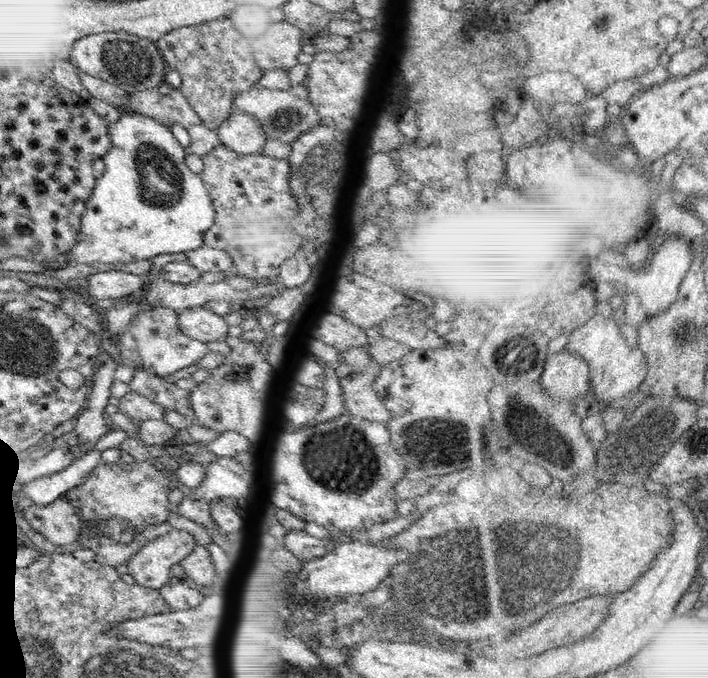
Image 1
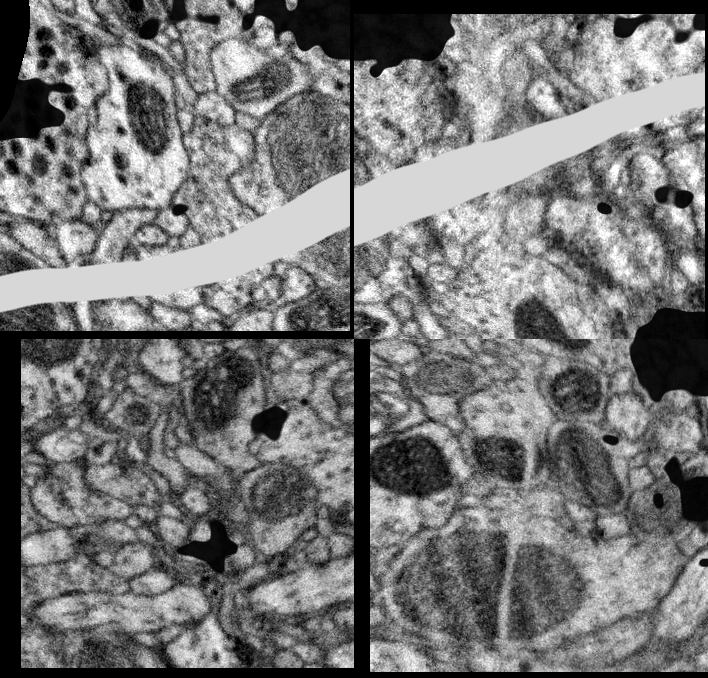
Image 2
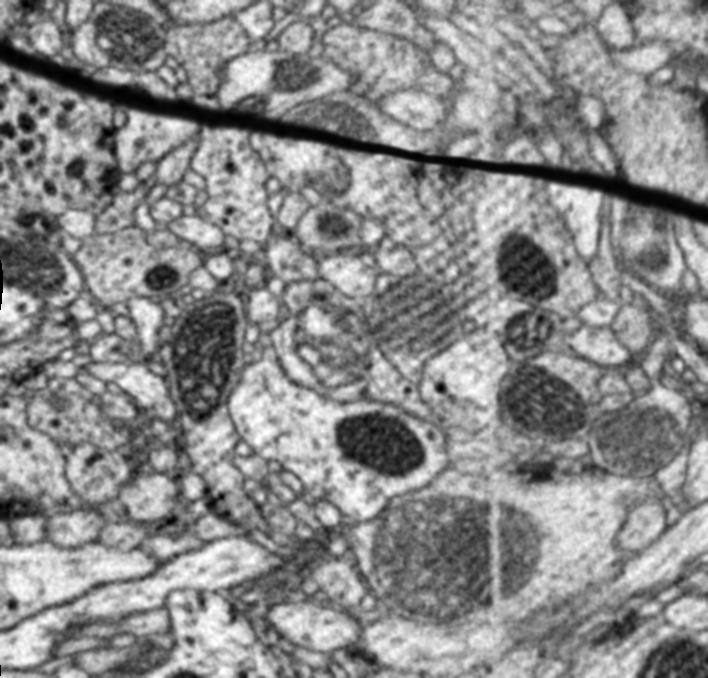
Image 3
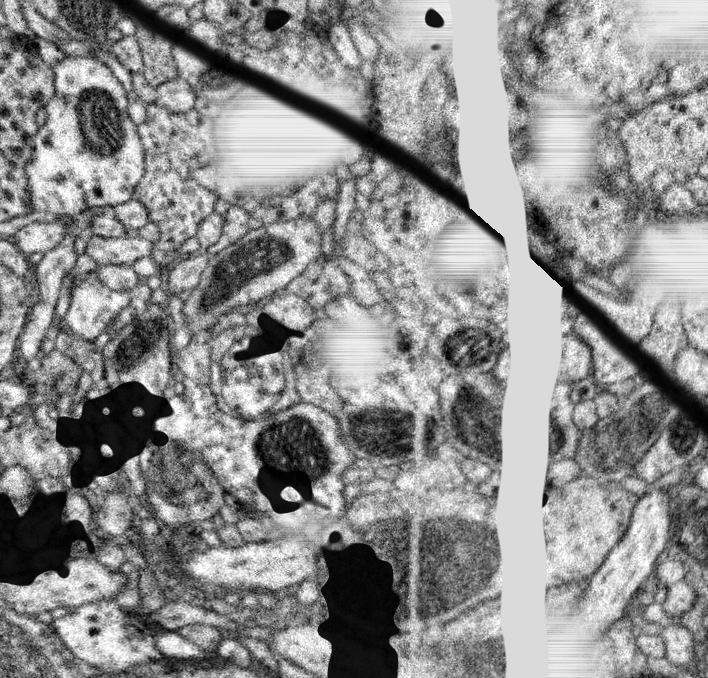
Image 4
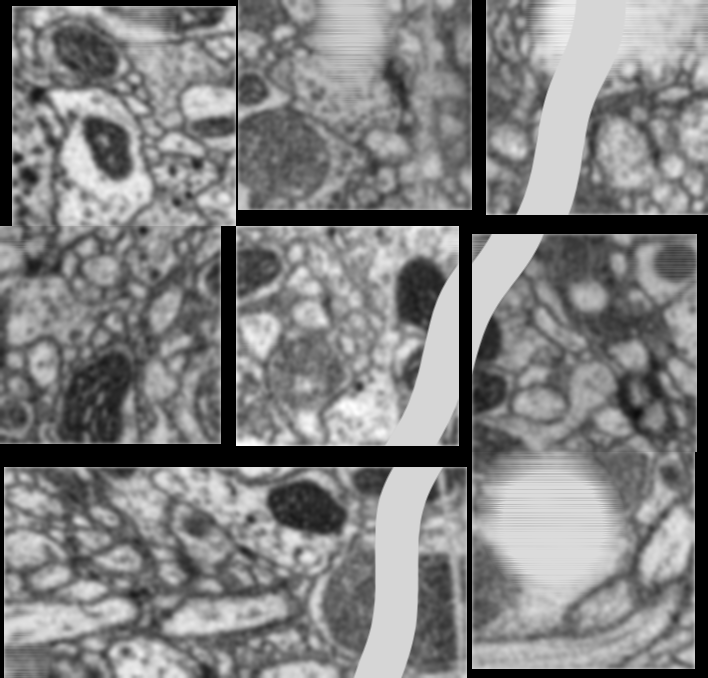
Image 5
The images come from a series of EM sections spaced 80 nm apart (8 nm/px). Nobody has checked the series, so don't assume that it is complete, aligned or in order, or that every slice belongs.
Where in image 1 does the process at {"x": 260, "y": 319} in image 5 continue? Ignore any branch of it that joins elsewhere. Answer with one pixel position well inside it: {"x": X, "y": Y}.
{"x": 330, "y": 329}

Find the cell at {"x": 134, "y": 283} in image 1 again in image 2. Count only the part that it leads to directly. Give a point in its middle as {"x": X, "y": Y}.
{"x": 77, "y": 238}

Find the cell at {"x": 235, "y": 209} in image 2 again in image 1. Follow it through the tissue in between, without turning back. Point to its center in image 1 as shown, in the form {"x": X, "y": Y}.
{"x": 250, "y": 191}

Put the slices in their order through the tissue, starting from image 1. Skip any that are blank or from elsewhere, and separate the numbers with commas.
1, 4, 2, 5, 3

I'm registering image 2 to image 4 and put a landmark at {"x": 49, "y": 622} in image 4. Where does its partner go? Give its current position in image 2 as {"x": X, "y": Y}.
{"x": 162, "y": 646}

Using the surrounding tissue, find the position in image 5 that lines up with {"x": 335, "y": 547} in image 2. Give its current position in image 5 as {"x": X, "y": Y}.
{"x": 262, "y": 577}

